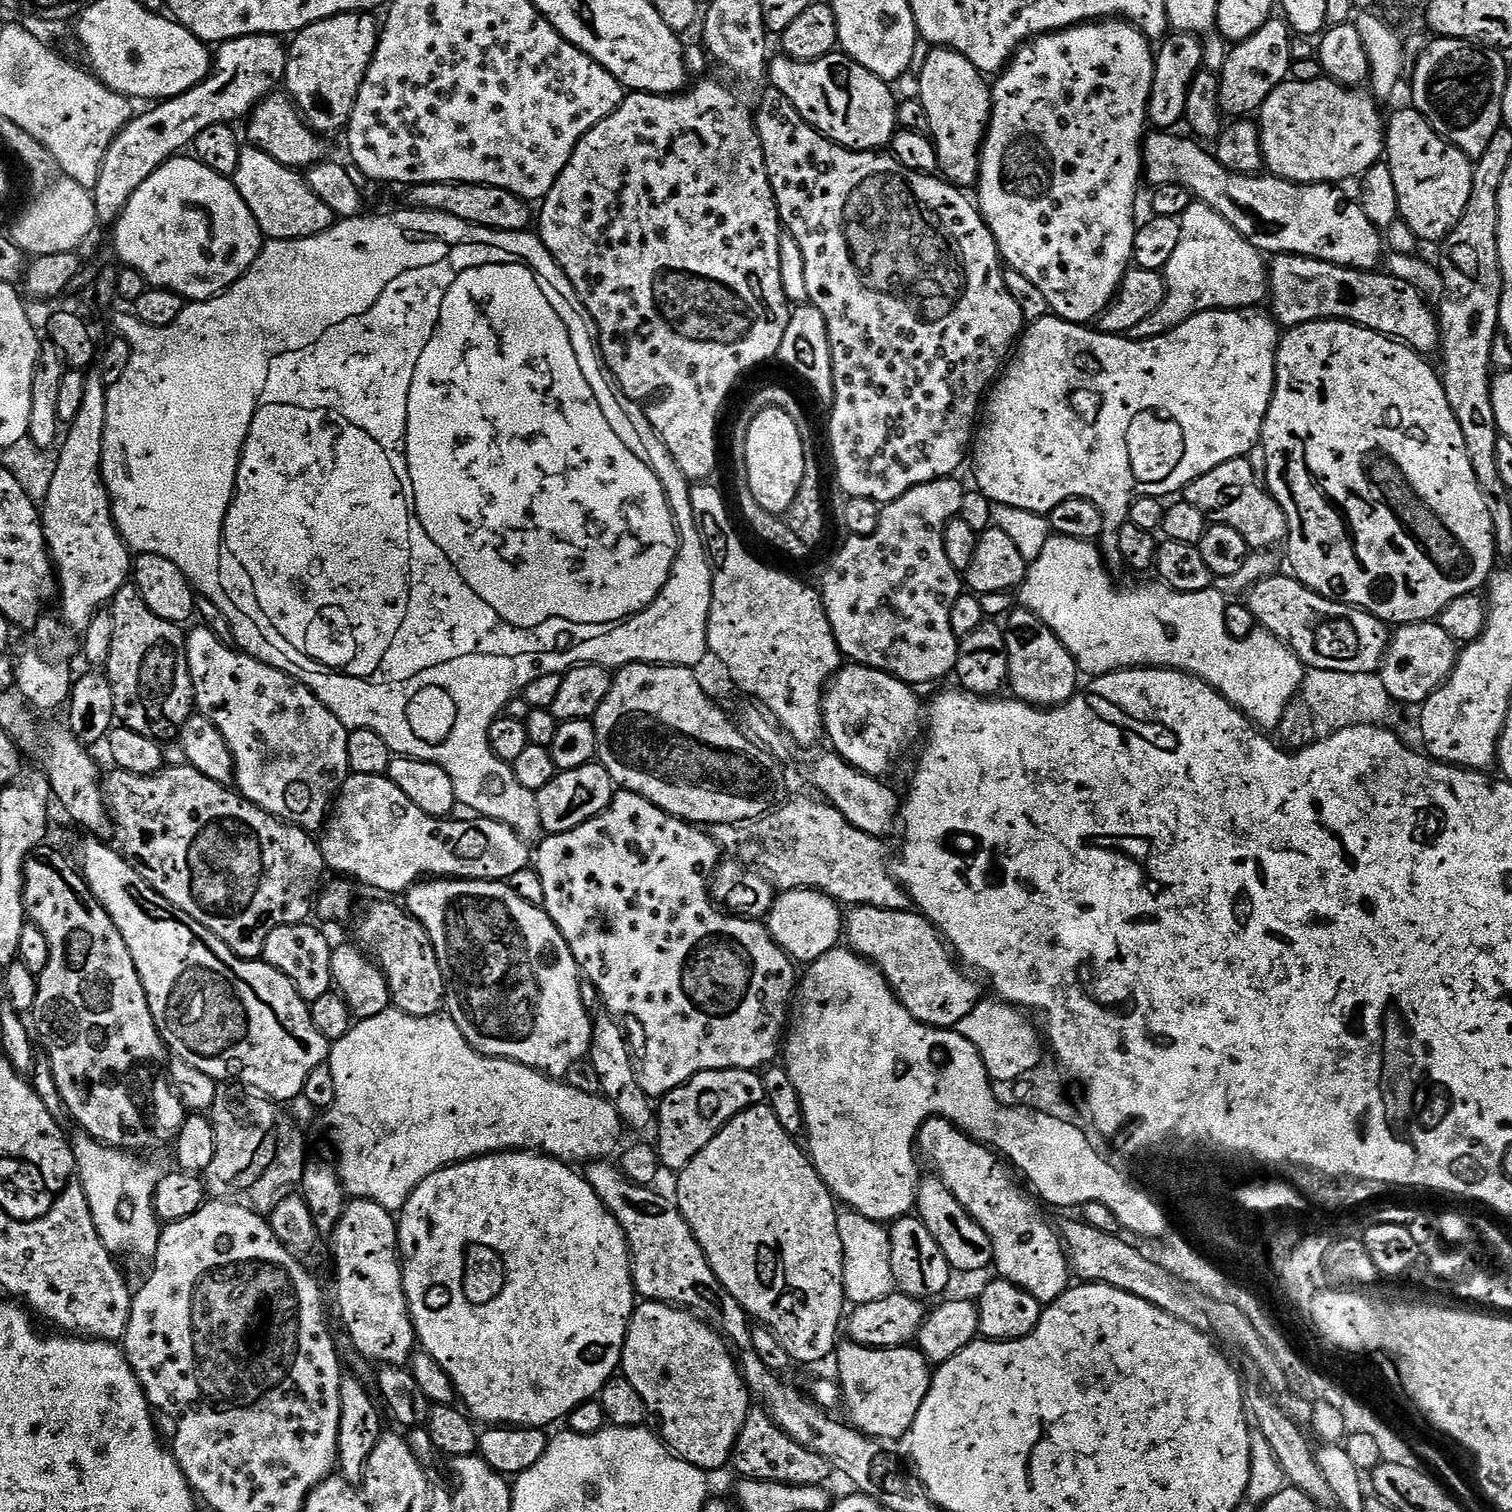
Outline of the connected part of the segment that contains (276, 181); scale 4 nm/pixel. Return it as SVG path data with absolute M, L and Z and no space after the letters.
M241 147L234 183L246 206L250 206L250 214L254 214L258 222L261 237L268 240L310 238L337 223L338 218L330 206L326 206L326 202L322 202L322 198L310 190L307 179L297 169L282 166L261 148Z

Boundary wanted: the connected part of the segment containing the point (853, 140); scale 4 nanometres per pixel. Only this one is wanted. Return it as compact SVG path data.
M840 50L807 62L790 60L783 54L777 56L777 60L775 57L770 64L771 87L786 96L805 124L835 144L858 152L880 150L891 145L892 135L898 131L898 96L888 89L891 88L889 81L878 78Z

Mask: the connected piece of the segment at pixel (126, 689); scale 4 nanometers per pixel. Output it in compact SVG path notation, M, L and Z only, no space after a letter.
M132 582L124 584L122 590L118 590L118 594L114 594L114 598L110 605L110 611L114 618L114 642L110 642L110 658L106 665L106 675L110 682L110 686L114 690L116 720L125 728L134 730L138 734L146 734L146 738L150 738L151 740L158 740L161 742L175 741L184 723L193 716L196 707L196 695L192 689L192 679L190 678L190 670L188 669L188 645L186 643L185 629L181 627L181 625L170 622L166 618L158 618L158 614L154 614L154 610L150 610L150 606L146 606L142 594L137 590L135 583Z

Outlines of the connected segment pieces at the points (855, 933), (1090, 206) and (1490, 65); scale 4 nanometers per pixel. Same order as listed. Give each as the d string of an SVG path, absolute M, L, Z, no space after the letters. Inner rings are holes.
M856 906L847 913L844 936L847 947L880 969L894 994L902 1002L902 1006L906 1006L906 1010L910 1010L910 1014L914 1014L918 1022L928 1024L932 1028L955 1029L962 1022L962 1018L966 1018L966 1014L970 1014L970 1010L974 1010L974 1006L982 999L979 986L971 980L973 977L958 963L957 957L950 951L940 931L925 916L920 915L919 911L899 912L885 908Z
M1105 18L1095 22L1086 24L1076 24L1073 28L1063 28L1060 32L1046 32L1043 36L1034 36L1031 40L1020 45L1012 54L1011 60L1008 61L1006 67L995 77L994 83L991 85L992 90L992 116L988 120L988 131L985 132L983 141L980 146L980 174L976 178L974 185L975 203L980 209L980 214L983 216L986 226L992 232L992 237L996 239L996 251L999 252L1001 261L1009 269L1022 274L1024 278L1028 278L1042 292L1049 309L1055 315L1060 316L1063 320L1069 320L1072 324L1091 325L1093 322L1099 321L1101 313L1108 308L1108 303L1116 296L1116 292L1120 288L1120 283L1124 277L1124 273L1128 271L1133 263L1132 251L1134 250L1134 238L1138 227L1138 219L1136 220L1136 187L1142 184L1142 141L1146 135L1146 127L1149 123L1148 119L1148 99L1152 93L1152 83L1154 82L1154 44L1147 36L1137 30L1134 25L1129 24L1126 20L1119 18Z
M1436 38L1417 58L1417 64L1410 77L1413 100L1411 103L1416 111L1424 115L1430 127L1443 140L1449 140L1451 144L1461 148L1473 162L1482 158L1490 138L1494 138L1496 131L1502 127L1502 90L1506 90L1506 74L1510 71L1510 64L1504 61L1504 56L1503 51L1477 46L1471 40Z

